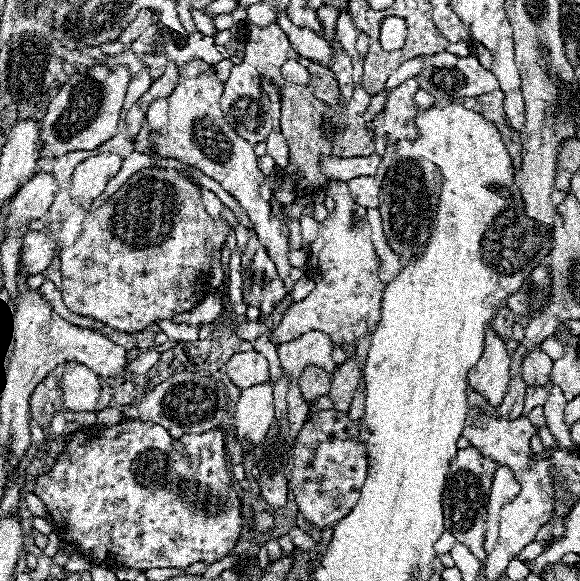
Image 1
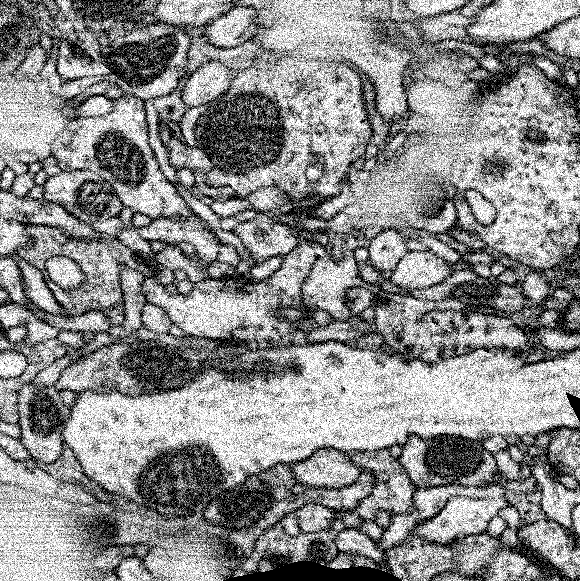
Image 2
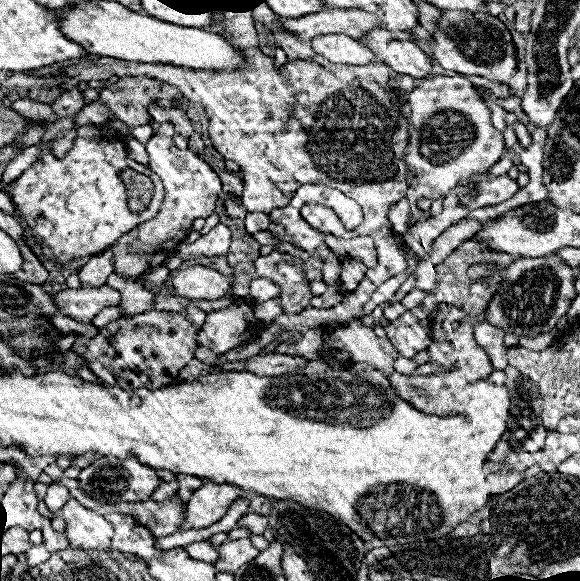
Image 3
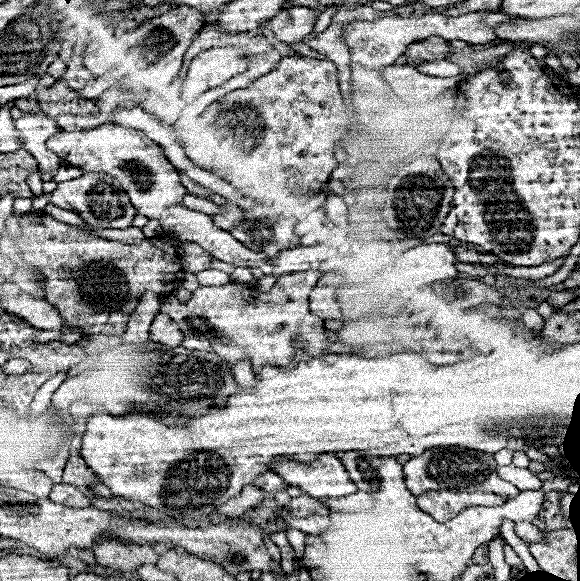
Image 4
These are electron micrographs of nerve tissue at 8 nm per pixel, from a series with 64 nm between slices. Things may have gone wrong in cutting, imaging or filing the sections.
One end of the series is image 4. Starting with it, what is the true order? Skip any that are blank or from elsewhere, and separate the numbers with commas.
4, 1, 2, 3

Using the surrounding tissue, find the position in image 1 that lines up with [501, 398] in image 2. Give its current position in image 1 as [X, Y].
[395, 543]

